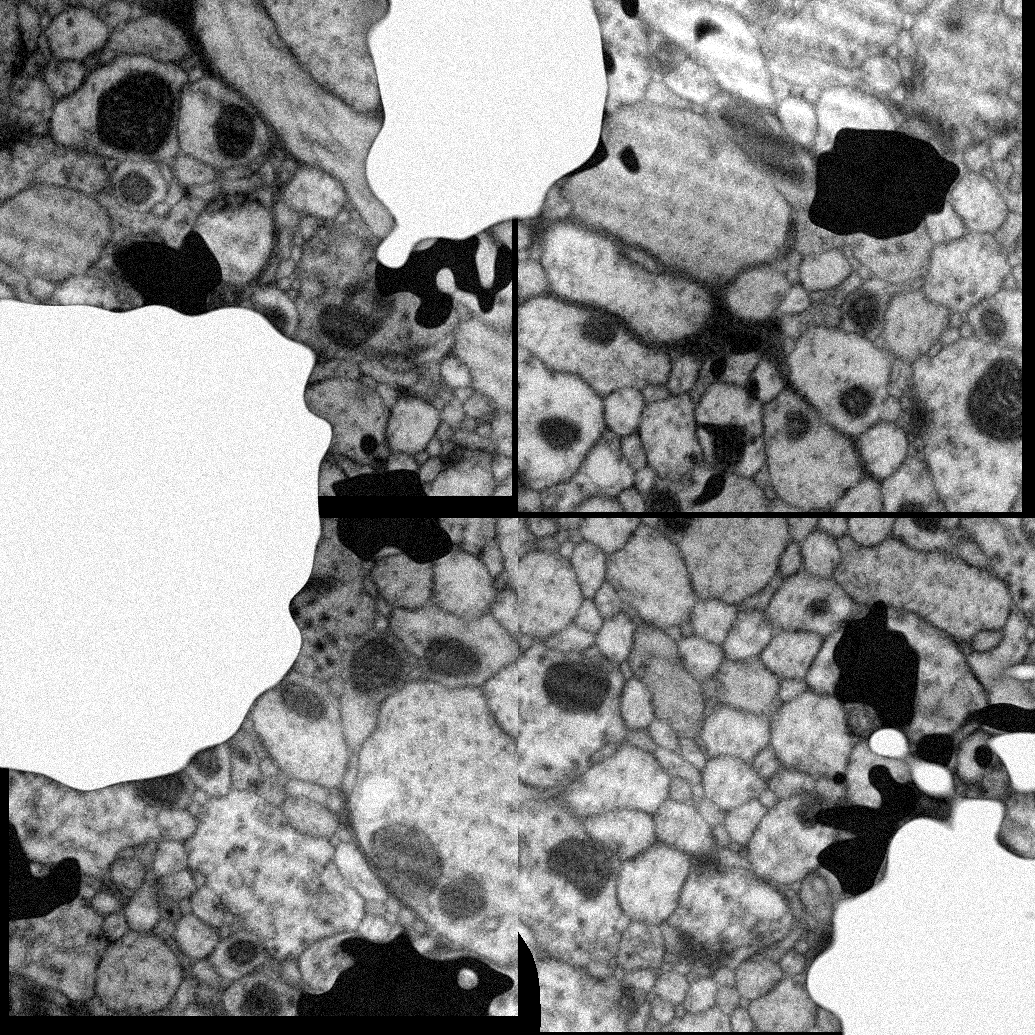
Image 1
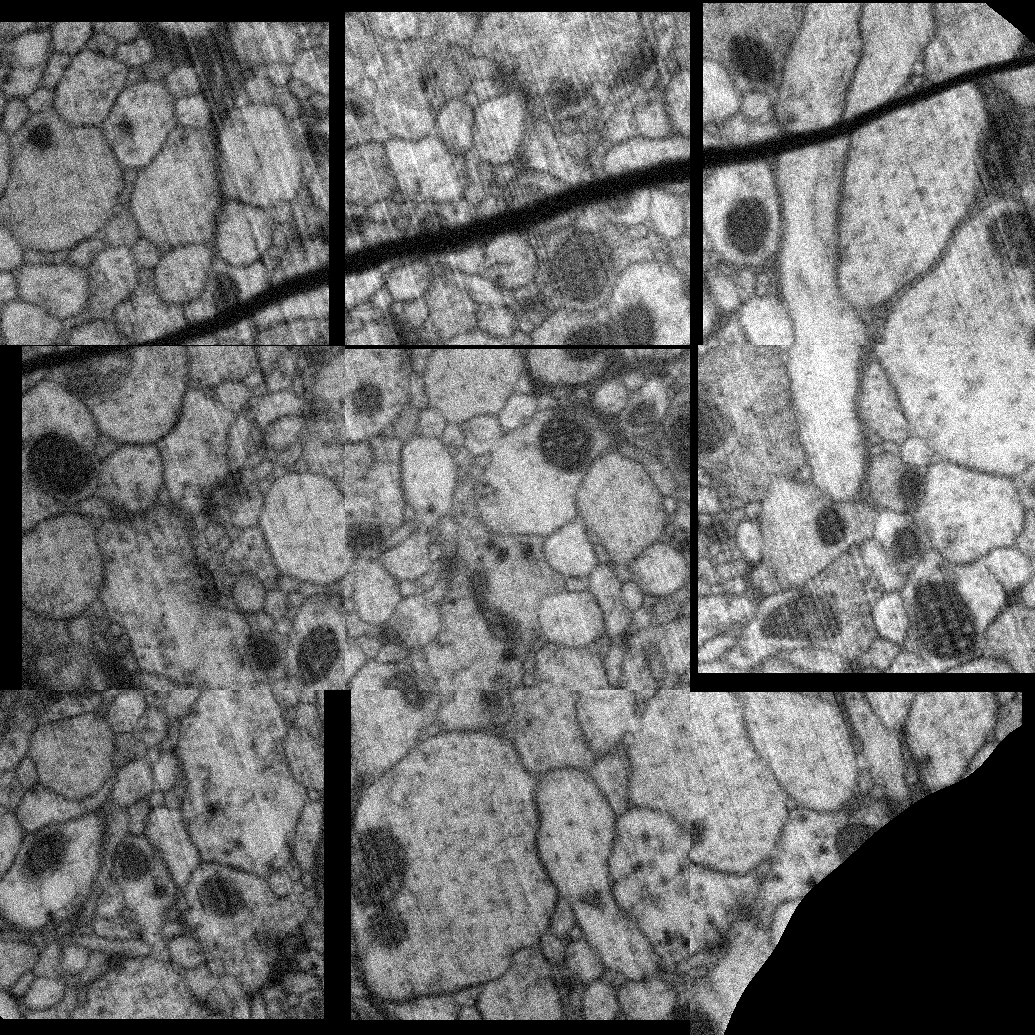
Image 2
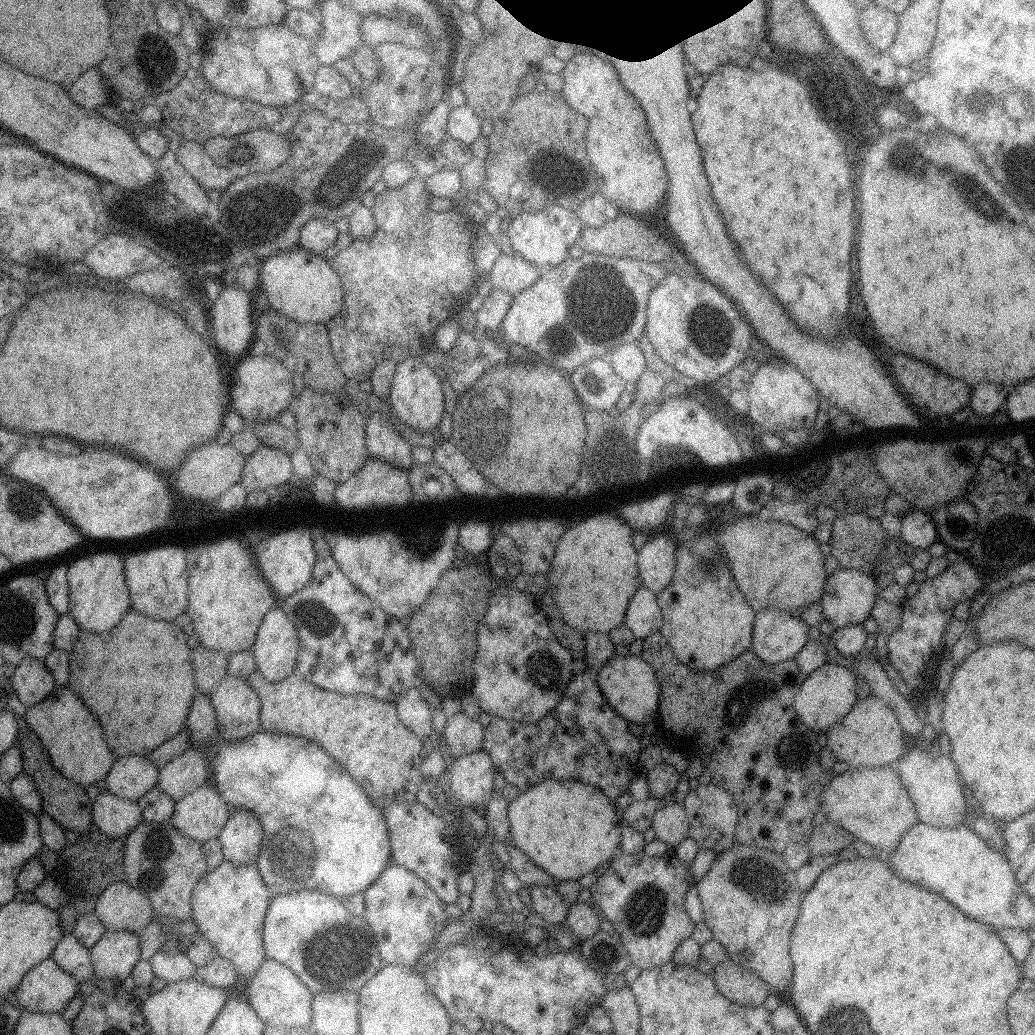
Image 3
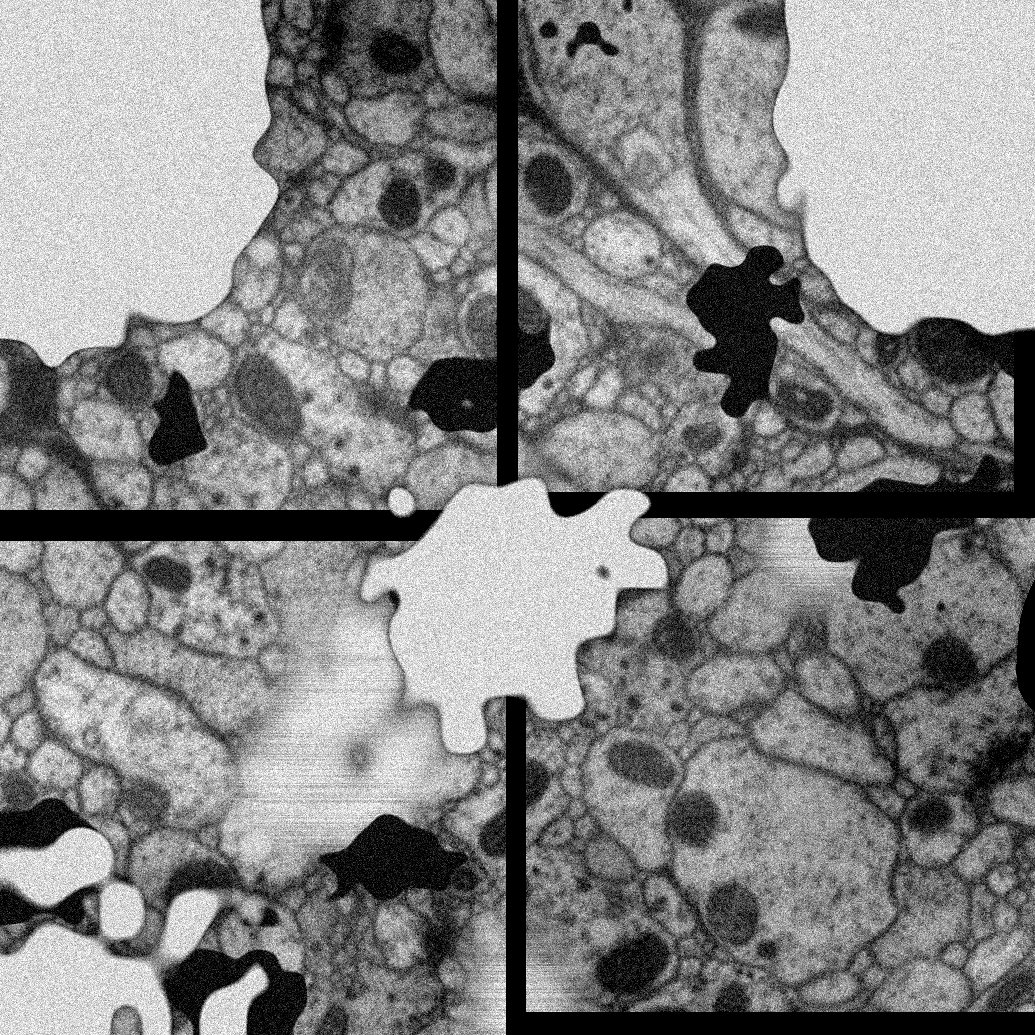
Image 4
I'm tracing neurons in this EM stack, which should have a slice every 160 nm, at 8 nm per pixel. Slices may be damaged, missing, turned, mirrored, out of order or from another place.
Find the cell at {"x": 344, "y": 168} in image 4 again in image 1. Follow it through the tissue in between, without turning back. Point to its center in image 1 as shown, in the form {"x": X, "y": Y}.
{"x": 62, "y": 79}

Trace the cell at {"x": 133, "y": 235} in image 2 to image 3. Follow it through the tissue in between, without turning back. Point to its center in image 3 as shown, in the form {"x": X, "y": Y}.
{"x": 210, "y": 667}

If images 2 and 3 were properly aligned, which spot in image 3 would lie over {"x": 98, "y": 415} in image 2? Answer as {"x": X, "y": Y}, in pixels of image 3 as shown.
{"x": 331, "y": 886}

